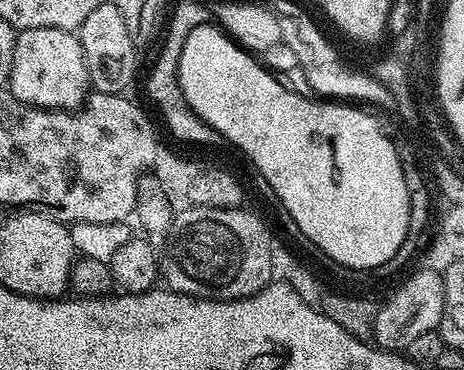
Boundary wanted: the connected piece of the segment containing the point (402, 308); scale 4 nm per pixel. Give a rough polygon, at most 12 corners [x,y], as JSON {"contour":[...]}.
{"contour":[[416,270],[383,299],[374,342],[404,352],[444,319],[443,273]]}

